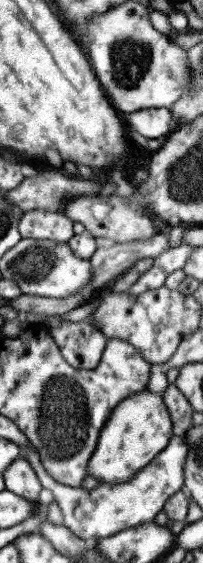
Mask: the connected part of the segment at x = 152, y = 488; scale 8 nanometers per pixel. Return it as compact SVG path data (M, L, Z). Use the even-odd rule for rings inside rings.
M185 433L171 435L167 445L154 457L148 467L137 470L125 483L98 483L95 488L85 490L61 485L53 481L43 469L36 451L29 446L20 449L21 457L30 463L41 487L52 493L63 517L64 527L78 539L91 542L111 538L121 531L136 525L152 522L155 515L162 511L167 498L179 491L183 485L183 462L187 454Z

